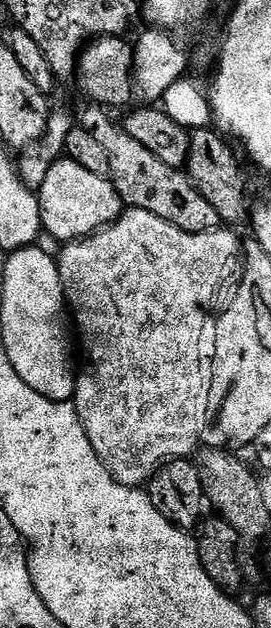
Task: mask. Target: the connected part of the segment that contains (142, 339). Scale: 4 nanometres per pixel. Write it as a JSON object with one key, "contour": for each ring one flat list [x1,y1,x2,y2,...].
{"contour":[[132,207,126,208,121,214,121,218,117,221,112,221,111,224,106,225,105,228,100,229,98,233,92,233,89,237,82,237,76,241,68,242,61,250,61,256,56,258,57,270,61,276,61,282,65,288,66,302,71,306,71,321,77,324,77,329,81,332,81,345,79,341,79,353,85,356,85,362,80,362,79,372,77,373,77,382,75,383,75,391,73,392,73,405,77,408,79,419,83,423,83,427,87,431,87,439,91,439,91,447,95,447,95,455,103,462,107,471,113,476,120,485,132,485,134,487,141,487,148,482,149,478,157,472,158,468,165,464,166,461,179,461,182,459,189,459,198,452,199,442,202,440,203,434,207,428,207,416,205,417,205,408,210,408,211,405,211,389,207,384,207,373,201,370,201,340,206,340,207,329,205,333,205,312,209,309,209,304,213,301,213,296,217,293,217,288,221,285,221,280,225,277,225,268,232,263,233,260,238,260,239,257,239,241,237,245,236,232,230,231,225,227,218,227,210,229,207,233,188,233,179,227,175,227,171,223,167,223,167,219,159,219,159,215,151,215,151,211,143,211,142,209,134,209]]}

